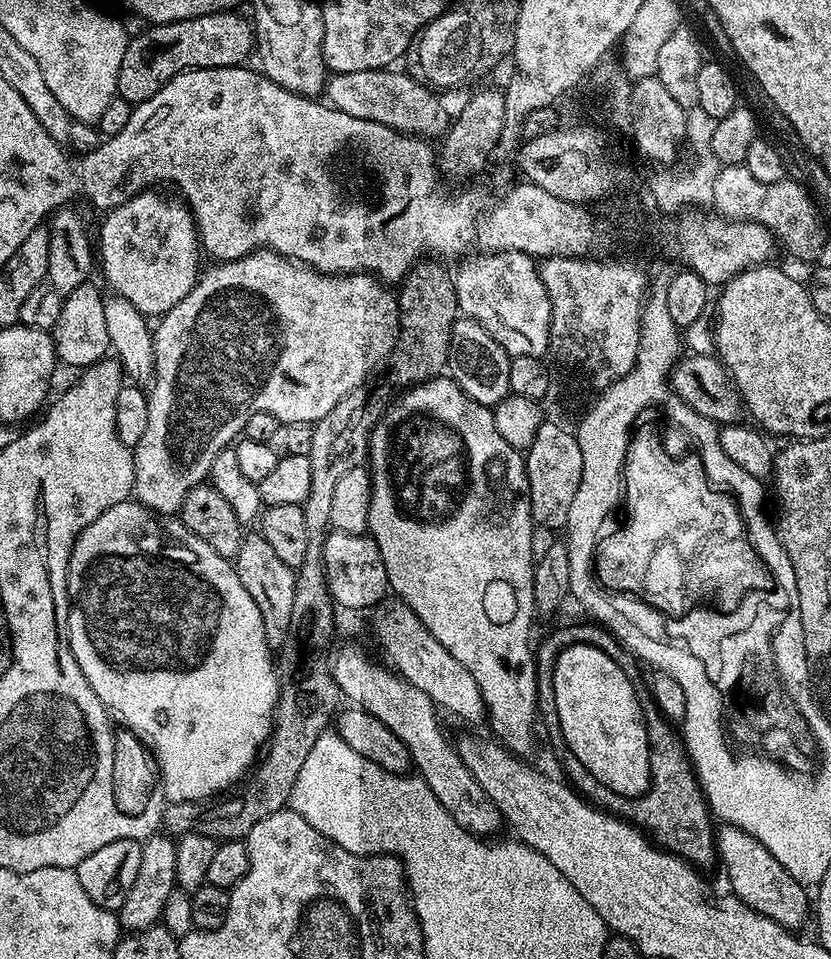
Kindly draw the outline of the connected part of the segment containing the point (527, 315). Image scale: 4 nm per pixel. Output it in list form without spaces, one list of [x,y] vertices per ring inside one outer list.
[[[525,252],[476,255],[468,258],[473,260],[465,259],[460,273],[454,276],[461,313],[477,320],[508,351],[509,357],[543,357],[552,338],[552,307],[537,261]]]

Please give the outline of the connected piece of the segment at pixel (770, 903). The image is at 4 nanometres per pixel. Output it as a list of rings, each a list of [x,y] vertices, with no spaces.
[[[724,824],[716,836],[716,850],[719,863],[724,863],[724,872],[728,875],[731,895],[740,899],[743,904],[753,908],[758,914],[778,922],[789,930],[800,930],[810,920],[810,896],[807,896],[805,885],[799,884],[784,869],[782,862],[770,854],[758,838],[746,834],[746,830],[735,828],[733,824]]]

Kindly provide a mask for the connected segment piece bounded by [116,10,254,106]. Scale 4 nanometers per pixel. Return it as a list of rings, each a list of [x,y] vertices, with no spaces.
[[[225,10],[169,24],[154,24],[147,27],[141,36],[131,37],[126,46],[126,54],[122,54],[122,67],[118,70],[117,97],[125,100],[129,106],[135,106],[154,98],[154,94],[158,94],[166,82],[190,68],[234,68],[243,65],[247,61],[244,59],[254,52],[254,31],[249,17],[239,16],[238,13],[236,10]]]

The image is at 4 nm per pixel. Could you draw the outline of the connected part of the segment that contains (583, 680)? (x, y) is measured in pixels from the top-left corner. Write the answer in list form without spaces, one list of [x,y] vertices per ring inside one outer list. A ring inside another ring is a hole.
[[[575,644],[566,650],[562,650],[562,654],[558,654],[553,674],[553,696],[552,701],[557,706],[558,722],[561,723],[561,732],[565,736],[565,742],[568,748],[573,752],[574,757],[582,762],[586,769],[594,774],[598,781],[604,786],[608,786],[612,792],[617,792],[619,796],[640,796],[650,786],[652,779],[650,778],[650,754],[648,753],[647,727],[644,725],[644,716],[642,714],[642,706],[638,706],[638,698],[636,697],[636,685],[630,682],[630,678],[626,674],[622,674],[622,666],[618,666],[618,662],[614,662],[614,658],[610,658],[608,652],[598,650],[593,644]]]

